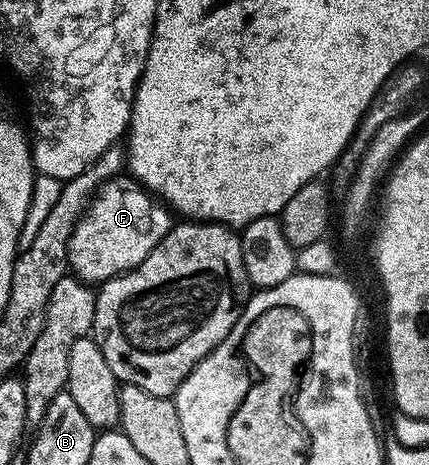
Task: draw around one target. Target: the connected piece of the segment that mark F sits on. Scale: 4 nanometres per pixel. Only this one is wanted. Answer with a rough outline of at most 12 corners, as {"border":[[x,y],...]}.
{"border":[[122,173],[69,238],[69,271],[100,285],[135,269],[175,226]]}

